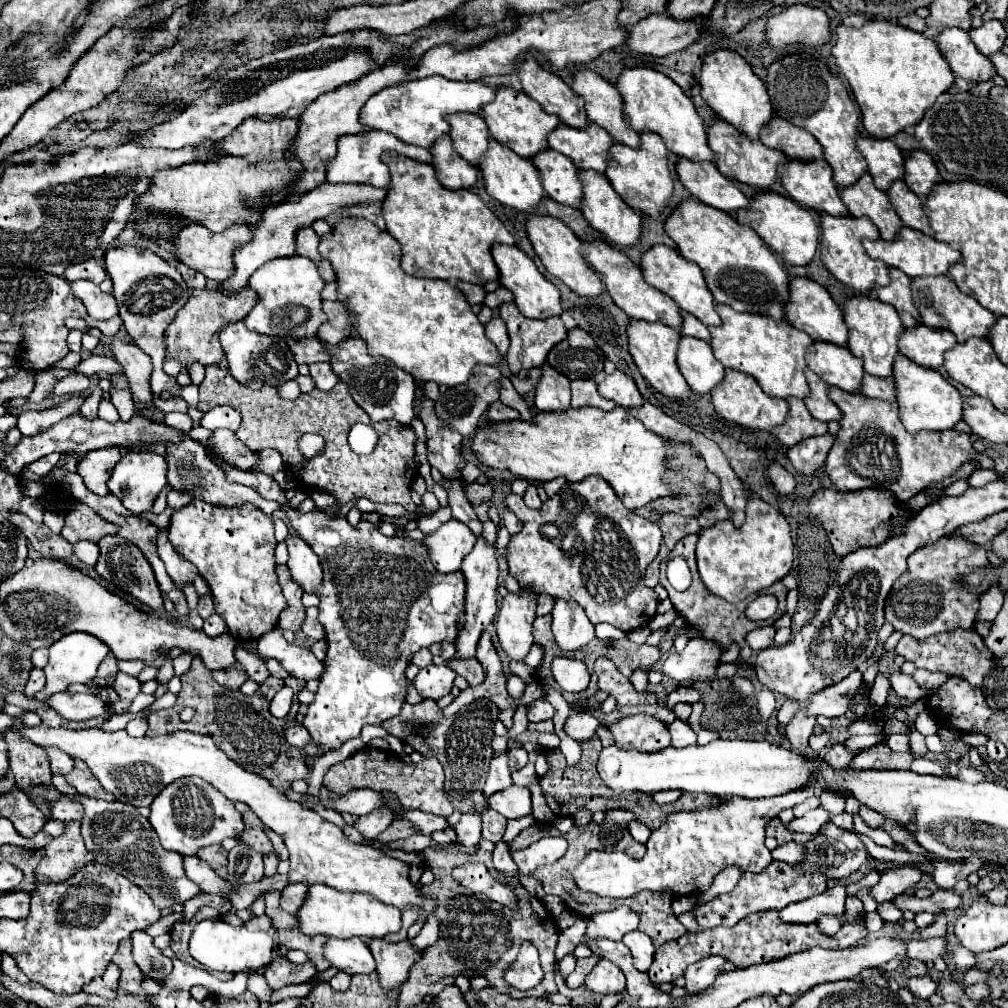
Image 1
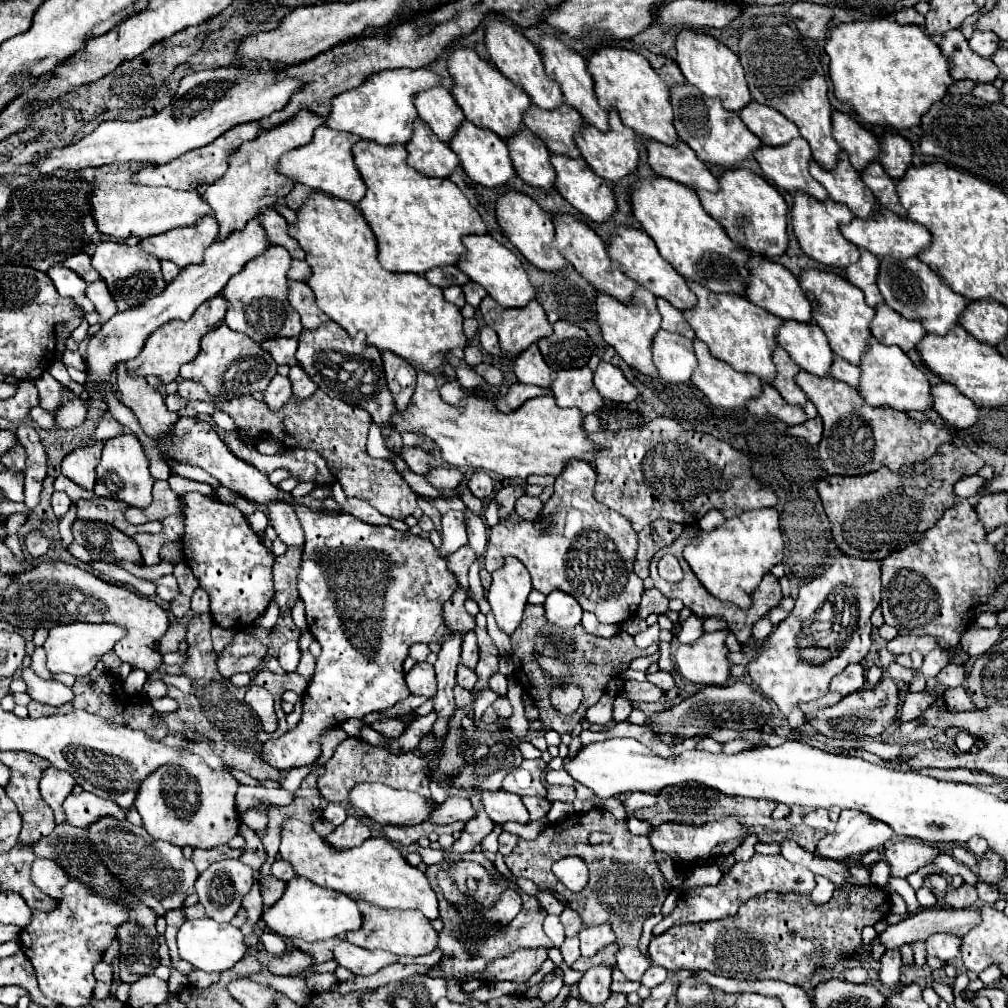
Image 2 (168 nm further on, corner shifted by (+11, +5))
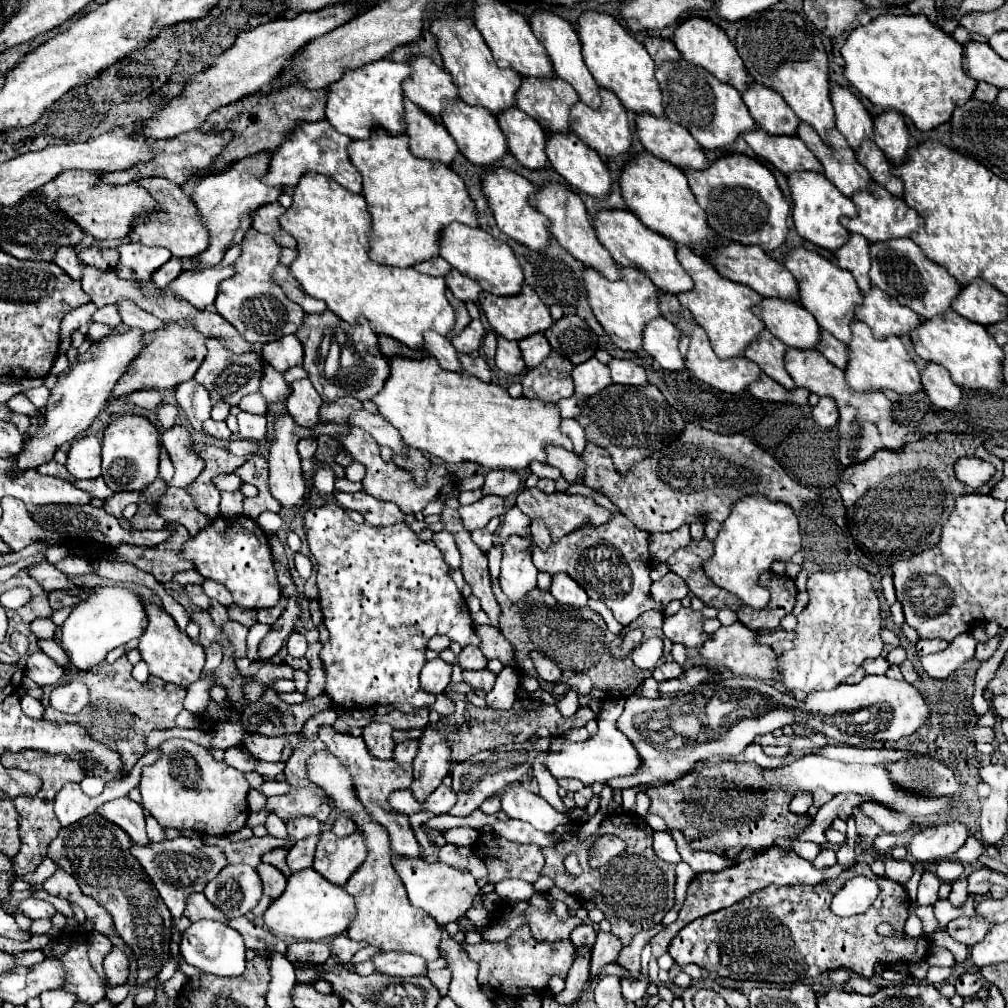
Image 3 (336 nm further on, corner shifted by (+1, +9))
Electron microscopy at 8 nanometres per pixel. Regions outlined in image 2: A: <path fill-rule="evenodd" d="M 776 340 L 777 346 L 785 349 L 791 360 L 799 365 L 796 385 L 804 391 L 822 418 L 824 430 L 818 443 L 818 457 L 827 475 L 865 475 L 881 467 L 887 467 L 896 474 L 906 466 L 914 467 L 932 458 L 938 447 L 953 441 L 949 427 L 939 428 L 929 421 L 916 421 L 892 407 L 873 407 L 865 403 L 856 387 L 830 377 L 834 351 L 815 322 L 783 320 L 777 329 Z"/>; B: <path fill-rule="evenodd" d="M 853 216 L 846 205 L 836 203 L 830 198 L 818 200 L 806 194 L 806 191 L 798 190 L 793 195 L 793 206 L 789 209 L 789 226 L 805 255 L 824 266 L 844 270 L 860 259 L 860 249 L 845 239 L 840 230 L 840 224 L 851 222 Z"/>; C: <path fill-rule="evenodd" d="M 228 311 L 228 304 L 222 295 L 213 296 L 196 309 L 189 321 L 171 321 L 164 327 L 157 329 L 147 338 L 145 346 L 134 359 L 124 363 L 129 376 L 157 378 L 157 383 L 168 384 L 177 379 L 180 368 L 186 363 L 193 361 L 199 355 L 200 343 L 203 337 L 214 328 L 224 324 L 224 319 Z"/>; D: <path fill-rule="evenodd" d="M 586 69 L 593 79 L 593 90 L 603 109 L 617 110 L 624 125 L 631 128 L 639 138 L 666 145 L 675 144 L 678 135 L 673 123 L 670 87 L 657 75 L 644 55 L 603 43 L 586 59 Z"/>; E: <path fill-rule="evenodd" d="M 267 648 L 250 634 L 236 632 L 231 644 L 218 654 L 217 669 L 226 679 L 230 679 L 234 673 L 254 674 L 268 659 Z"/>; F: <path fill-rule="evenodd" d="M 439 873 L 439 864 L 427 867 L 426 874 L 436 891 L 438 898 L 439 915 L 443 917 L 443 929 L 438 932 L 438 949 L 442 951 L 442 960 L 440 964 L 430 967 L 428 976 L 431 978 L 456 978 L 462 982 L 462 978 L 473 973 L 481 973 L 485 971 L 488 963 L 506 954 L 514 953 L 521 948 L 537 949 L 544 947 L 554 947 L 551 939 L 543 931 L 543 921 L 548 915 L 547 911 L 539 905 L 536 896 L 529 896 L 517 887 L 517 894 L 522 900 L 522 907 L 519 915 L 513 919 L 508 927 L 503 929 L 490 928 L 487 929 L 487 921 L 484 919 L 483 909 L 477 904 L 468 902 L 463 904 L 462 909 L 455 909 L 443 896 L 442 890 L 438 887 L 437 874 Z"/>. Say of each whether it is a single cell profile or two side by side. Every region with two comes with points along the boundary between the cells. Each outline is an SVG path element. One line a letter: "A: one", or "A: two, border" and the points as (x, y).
A: two, border (800, 369), (802, 368), (815, 375), (828, 376)
B: one
C: one
D: one
E: one
F: one

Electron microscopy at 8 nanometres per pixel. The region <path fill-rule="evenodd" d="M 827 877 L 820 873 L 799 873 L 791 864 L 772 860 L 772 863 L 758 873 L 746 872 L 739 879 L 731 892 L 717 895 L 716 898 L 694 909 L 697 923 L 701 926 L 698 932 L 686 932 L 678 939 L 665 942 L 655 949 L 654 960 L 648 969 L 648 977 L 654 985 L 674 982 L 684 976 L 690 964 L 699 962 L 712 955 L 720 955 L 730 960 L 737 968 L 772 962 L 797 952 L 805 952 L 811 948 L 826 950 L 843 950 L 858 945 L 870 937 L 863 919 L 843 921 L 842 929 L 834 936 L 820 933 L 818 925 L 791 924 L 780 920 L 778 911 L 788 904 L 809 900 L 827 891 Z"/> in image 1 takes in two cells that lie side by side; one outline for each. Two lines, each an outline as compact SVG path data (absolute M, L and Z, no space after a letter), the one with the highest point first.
M772 860L772 863L763 871L758 873L746 872L739 879L738 884L731 892L717 895L716 898L694 909L697 923L701 929L716 928L717 926L731 927L748 915L765 911L780 911L788 904L809 900L827 891L827 877L820 873L799 873L792 869L791 864Z
M778 911L757 912L738 921L735 926L717 926L716 928L700 929L695 933L687 931L684 936L665 942L655 949L654 960L648 969L648 977L654 985L660 985L665 982L674 982L676 978L684 976L690 964L712 955L725 957L737 968L747 968L816 947L826 950L843 950L858 945L859 942L870 936L863 919L850 922L844 920L842 929L837 934L826 936L820 933L816 923L791 924L780 920Z

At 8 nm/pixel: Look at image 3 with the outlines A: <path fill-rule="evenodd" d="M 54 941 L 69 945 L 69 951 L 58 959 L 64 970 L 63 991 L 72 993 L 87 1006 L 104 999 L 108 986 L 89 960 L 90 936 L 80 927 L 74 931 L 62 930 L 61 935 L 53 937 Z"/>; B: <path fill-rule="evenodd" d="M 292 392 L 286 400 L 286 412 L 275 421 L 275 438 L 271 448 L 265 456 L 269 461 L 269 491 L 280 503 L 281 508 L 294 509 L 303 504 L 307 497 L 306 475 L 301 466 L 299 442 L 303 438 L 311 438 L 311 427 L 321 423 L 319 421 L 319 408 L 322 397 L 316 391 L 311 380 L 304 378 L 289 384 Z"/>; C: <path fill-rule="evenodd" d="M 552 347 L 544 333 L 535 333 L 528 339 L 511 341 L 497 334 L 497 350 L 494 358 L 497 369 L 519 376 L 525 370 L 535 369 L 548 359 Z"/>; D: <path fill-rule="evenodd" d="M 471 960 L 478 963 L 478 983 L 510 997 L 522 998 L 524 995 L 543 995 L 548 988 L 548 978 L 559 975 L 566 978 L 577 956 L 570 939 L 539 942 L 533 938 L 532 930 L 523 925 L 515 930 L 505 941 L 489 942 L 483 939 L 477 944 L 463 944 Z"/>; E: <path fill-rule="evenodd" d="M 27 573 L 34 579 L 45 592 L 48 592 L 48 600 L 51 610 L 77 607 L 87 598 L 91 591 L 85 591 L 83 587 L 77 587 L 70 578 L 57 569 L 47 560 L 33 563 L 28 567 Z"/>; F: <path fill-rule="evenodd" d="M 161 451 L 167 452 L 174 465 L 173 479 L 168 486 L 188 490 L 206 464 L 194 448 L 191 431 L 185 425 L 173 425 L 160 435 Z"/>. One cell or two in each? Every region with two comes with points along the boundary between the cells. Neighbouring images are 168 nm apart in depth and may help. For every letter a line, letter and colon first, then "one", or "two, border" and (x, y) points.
A: one
B: two, border (287, 411), (297, 423), (310, 428)
C: two, border (518, 342), (521, 356), (526, 369)
D: one
E: two, border (79, 587), (79, 592), (74, 595), (66, 589), (55, 589), (48, 592)
F: one

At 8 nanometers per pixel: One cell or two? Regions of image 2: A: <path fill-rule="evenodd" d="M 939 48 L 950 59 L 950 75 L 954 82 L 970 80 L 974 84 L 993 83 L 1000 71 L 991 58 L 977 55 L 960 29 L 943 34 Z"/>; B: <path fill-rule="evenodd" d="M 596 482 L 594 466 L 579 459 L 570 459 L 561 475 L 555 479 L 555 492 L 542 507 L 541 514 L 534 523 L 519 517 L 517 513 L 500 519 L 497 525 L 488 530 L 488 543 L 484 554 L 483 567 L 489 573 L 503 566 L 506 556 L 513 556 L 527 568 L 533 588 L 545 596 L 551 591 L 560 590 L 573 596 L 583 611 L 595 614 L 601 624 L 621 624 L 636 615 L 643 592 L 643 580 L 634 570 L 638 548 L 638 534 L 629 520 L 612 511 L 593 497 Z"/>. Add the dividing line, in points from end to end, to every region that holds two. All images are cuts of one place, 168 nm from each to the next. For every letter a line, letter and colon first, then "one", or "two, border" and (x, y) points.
A: one
B: one

